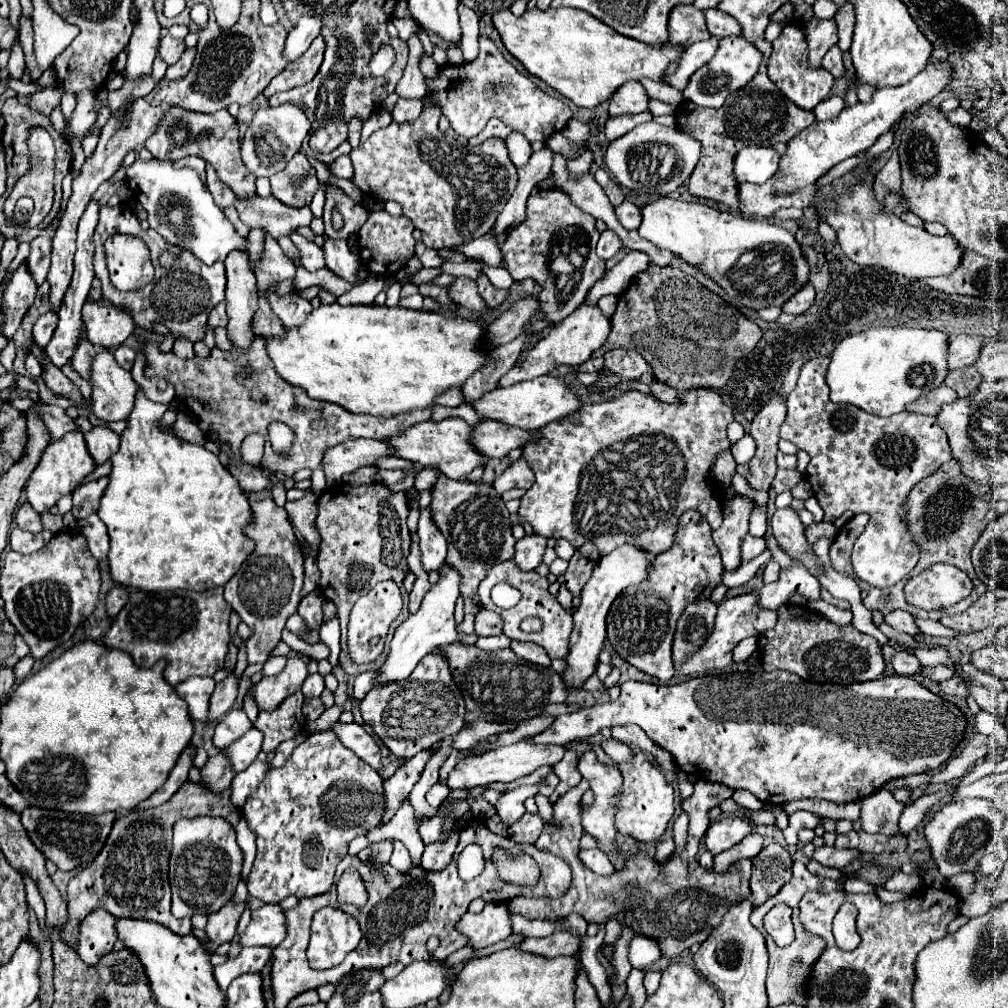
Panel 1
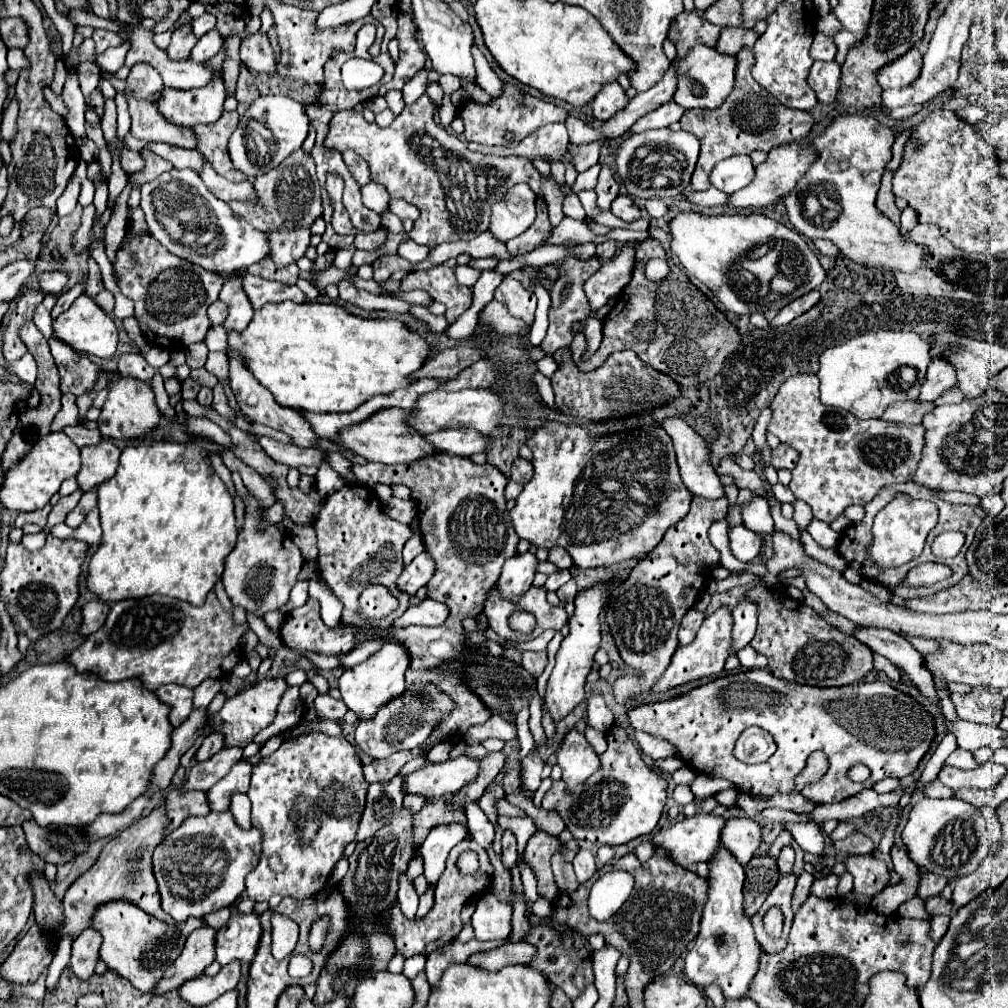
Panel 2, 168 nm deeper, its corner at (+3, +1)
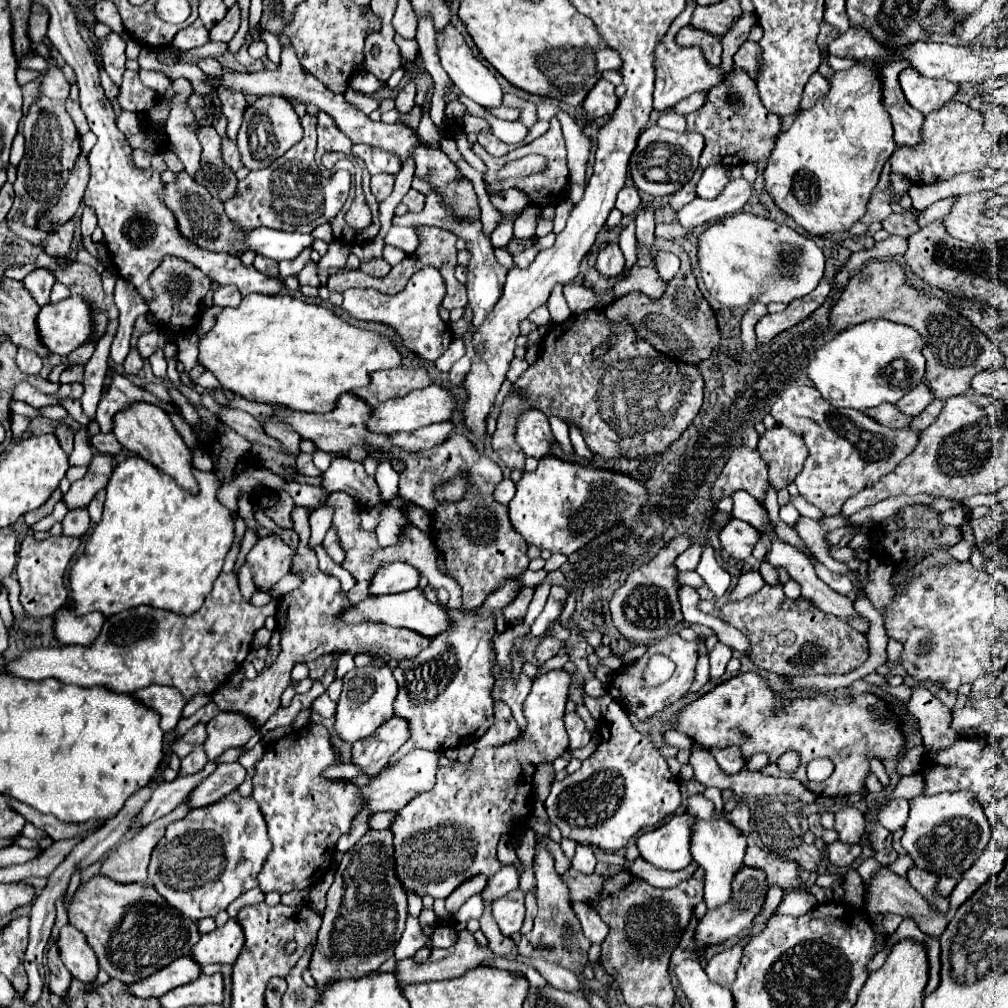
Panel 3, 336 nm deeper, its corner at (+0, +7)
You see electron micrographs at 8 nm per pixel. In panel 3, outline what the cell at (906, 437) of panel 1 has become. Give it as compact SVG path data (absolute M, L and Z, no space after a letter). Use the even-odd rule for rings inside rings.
M792 386L784 390L770 414L778 424L792 428L792 432L804 438L810 456L794 482L800 494L810 504L820 508L824 516L838 514L850 496L868 488L868 484L874 484L880 476L892 472L892 468L896 468L900 460L916 448L920 434L910 428L884 428L852 408L832 408L832 404L812 386Z

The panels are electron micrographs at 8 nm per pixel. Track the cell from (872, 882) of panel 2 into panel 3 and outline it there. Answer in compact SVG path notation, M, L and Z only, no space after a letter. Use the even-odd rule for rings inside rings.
M882 866L880 872L874 876L874 880L872 880L872 884L870 884L868 914L870 914L870 916L876 916L876 914L886 914L886 912L900 914L900 916L904 916L904 918L912 918L924 934L928 934L928 936L932 936L932 938L936 938L936 940L940 940L942 932L944 932L946 926L948 926L946 916L944 916L942 912L938 912L928 900L924 900L924 898L908 884L908 880L896 876L896 874L890 872L886 866Z

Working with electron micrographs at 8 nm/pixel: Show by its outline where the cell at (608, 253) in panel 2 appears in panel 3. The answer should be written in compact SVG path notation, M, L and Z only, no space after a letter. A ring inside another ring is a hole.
M608 244L604 250L600 250L596 270L604 278L616 278L624 270L624 256L618 244Z

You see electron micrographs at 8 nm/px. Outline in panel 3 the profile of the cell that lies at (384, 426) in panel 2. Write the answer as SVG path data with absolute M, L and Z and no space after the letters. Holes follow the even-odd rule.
M352 394L340 396L336 400L336 408L332 412L328 412L328 414L308 414L308 412L292 412L288 408L272 408L268 404L248 404L248 400L240 400L240 398L234 398L230 406L252 414L260 424L264 424L270 418L288 424L294 432L300 434L302 440L314 442L316 450L322 450L322 452L348 454L348 448L352 444L364 448L362 440L366 444L370 444L370 446L388 446L388 436L372 436L372 432L368 432L364 428L364 420L368 420L368 404L360 404L360 400L356 400L356 396L352 396Z

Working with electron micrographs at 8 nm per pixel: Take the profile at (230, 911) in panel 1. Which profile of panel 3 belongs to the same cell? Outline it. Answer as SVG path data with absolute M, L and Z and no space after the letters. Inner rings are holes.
M184 956L184 958L174 960L160 972L130 984L128 992L136 998L160 998L166 992L170 992L172 988L196 980L196 976L200 976L200 974L202 974L200 966L196 966L196 962L190 960L190 956Z

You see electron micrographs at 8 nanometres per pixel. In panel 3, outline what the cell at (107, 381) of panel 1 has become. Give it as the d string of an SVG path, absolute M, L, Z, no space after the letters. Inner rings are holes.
M146 402L132 404L128 410L116 414L114 436L120 440L120 444L126 450L134 452L138 458L150 462L154 468L158 468L160 472L174 478L184 490L188 490L192 494L198 492L198 484L196 484L196 478L192 474L192 452L184 444L182 436L176 432L170 416L164 410L160 410L152 404L146 404Z

